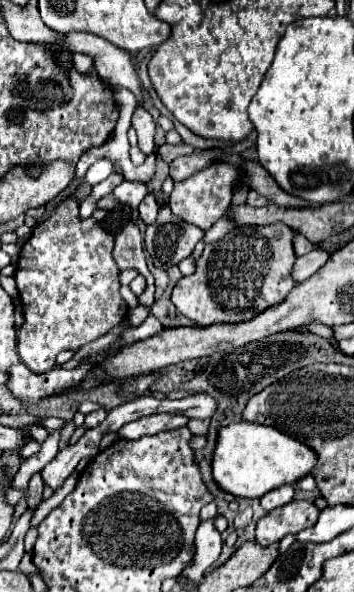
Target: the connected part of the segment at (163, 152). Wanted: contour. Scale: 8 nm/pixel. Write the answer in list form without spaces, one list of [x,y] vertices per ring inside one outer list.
[[[165,143],[157,148],[157,159],[162,159],[164,162],[170,164],[175,158],[190,155],[193,152],[194,148],[186,143],[180,143],[178,145]]]

